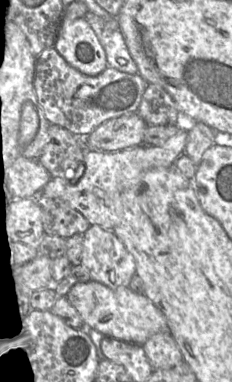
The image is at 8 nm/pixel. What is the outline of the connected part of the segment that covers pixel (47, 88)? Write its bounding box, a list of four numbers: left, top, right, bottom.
[33,48,148,135]

